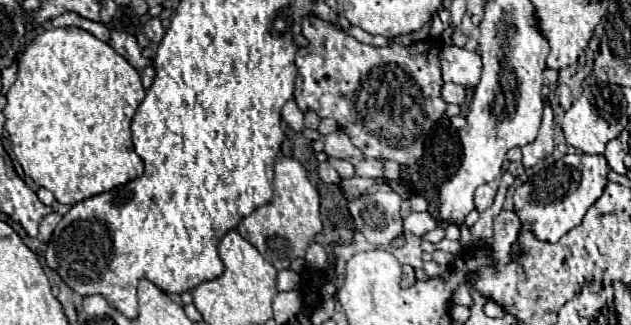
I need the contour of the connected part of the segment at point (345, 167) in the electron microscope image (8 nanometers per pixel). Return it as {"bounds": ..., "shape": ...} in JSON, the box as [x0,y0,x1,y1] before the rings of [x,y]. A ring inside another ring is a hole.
{"bounds":[329,158,355,178],"shape":[[[329,158],[329,163],[339,172],[341,178],[351,178],[351,176],[355,176],[355,168],[353,168],[351,162],[347,160],[331,160],[331,158]]]}

